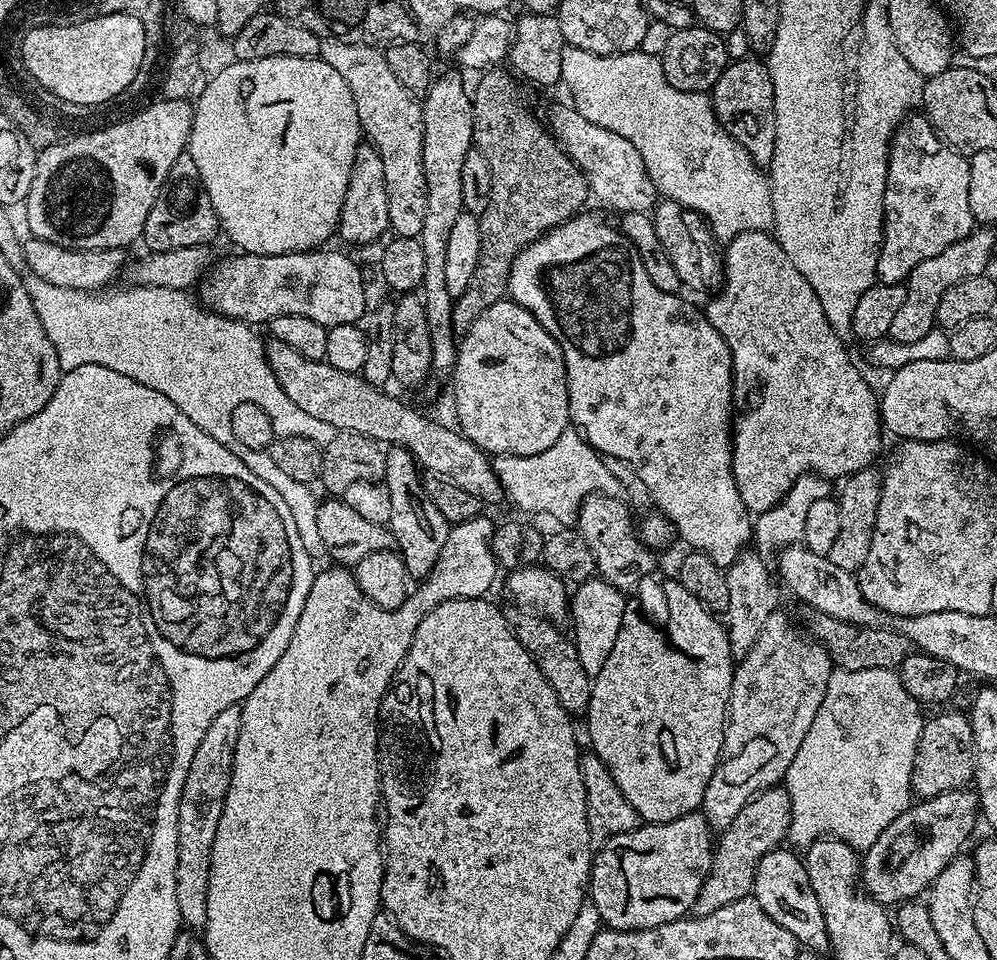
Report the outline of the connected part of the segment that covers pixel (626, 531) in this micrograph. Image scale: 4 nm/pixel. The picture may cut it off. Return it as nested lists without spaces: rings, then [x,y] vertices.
[[[591,496],[582,502],[578,513],[578,531],[590,546],[596,559],[597,573],[610,582],[619,592],[631,594],[640,584],[643,576],[648,576],[655,566],[653,549],[640,539],[637,521],[632,521],[632,512],[618,496]]]

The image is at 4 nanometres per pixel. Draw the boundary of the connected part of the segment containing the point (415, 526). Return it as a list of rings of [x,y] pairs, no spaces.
[[[392,446],[387,449],[382,482],[390,490],[390,518],[387,525],[392,529],[392,537],[396,540],[400,557],[406,562],[409,577],[428,576],[430,570],[434,570],[434,562],[438,562],[442,554],[442,546],[446,546],[449,522],[442,518],[442,510],[438,510],[438,506],[434,506],[434,502],[428,497],[421,469],[407,448]]]

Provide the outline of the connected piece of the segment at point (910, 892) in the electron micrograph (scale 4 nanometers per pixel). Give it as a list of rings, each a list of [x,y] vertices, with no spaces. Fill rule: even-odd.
[[[968,788],[950,790],[946,794],[929,796],[913,803],[898,818],[894,818],[894,822],[890,822],[886,830],[882,830],[878,842],[874,842],[874,846],[870,846],[863,853],[862,887],[864,891],[885,906],[899,906],[905,902],[915,901],[919,897],[916,895],[919,892],[927,893],[938,878],[938,874],[946,870],[946,866],[955,856],[961,855],[963,848],[960,847],[971,838],[972,831],[976,828],[976,820],[978,824],[981,816],[980,797]]]

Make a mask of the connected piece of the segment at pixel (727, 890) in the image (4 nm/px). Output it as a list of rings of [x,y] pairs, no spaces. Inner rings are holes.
[[[777,786],[759,792],[742,810],[729,828],[724,829],[714,848],[712,869],[692,907],[692,916],[714,914],[730,902],[738,902],[749,895],[754,886],[758,862],[767,852],[773,852],[788,840],[788,827],[792,821],[792,802],[787,787]]]

